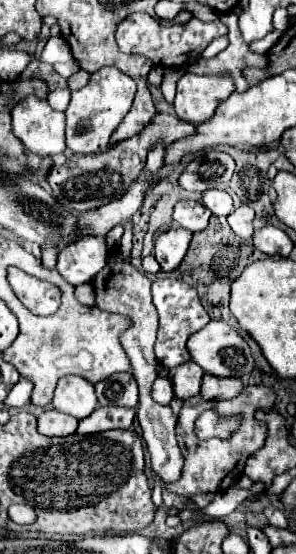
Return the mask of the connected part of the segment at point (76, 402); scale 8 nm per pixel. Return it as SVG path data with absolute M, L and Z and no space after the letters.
M64 376L62 380L58 380L52 406L58 412L70 414L82 420L88 414L92 414L98 406L94 386L80 376Z

